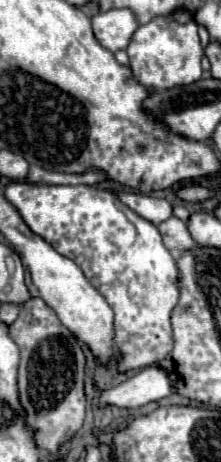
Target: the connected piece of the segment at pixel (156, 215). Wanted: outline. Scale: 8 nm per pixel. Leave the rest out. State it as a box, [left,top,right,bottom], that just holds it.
[116,192,172,224]

